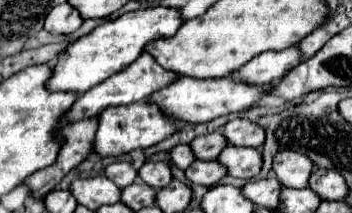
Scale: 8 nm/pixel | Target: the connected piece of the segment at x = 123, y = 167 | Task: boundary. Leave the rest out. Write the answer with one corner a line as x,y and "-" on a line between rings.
113,162
105,168
105,176
109,180
113,180
119,188
125,188
129,184
135,182
137,178
137,170
129,164
129,162

